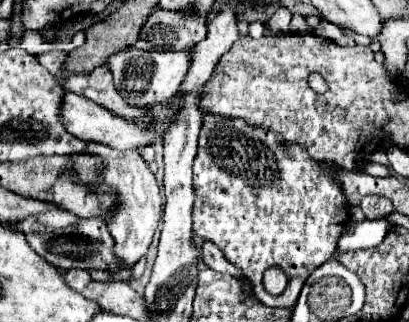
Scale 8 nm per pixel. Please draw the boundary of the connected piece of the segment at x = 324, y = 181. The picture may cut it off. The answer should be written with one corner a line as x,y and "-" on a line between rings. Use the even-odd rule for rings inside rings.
207,114
203,118
199,150
193,164
193,232
201,240
209,240
221,248
225,258
253,282
255,296
265,306
293,306
301,292
301,284
305,284
305,276
333,256
337,238
349,224
351,208
337,182
339,180
329,174
325,164
317,164
301,146
285,144
271,130
255,128
239,118
-
269,268
283,270
289,280
279,296
269,294
263,286
263,272

